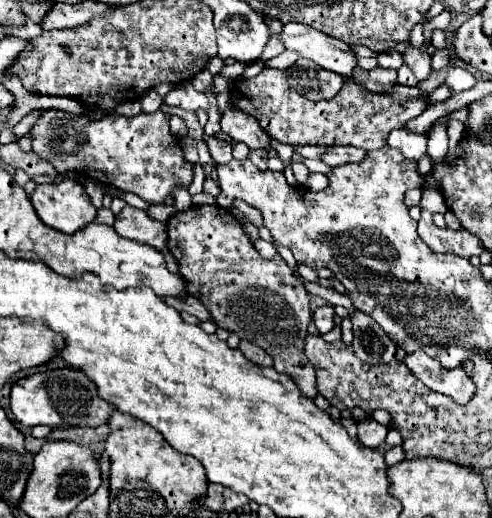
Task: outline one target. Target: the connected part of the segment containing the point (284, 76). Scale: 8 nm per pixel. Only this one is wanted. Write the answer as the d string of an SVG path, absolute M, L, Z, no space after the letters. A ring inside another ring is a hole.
M266 67L252 79L234 79L230 85L230 105L238 111L252 115L260 127L276 141L288 145L352 145L364 151L382 149L392 129L404 127L410 119L418 117L426 109L426 97L418 99L416 87L396 85L392 91L364 91L352 79L344 81L344 87L336 97L326 101L308 101L300 93L290 89L288 71Z

